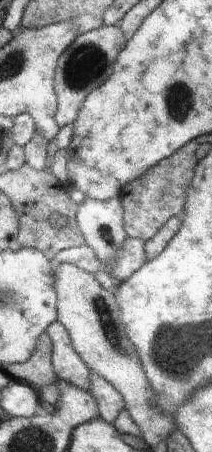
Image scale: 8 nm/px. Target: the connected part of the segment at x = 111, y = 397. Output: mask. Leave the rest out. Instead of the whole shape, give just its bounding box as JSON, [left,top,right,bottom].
[89,372,127,424]

